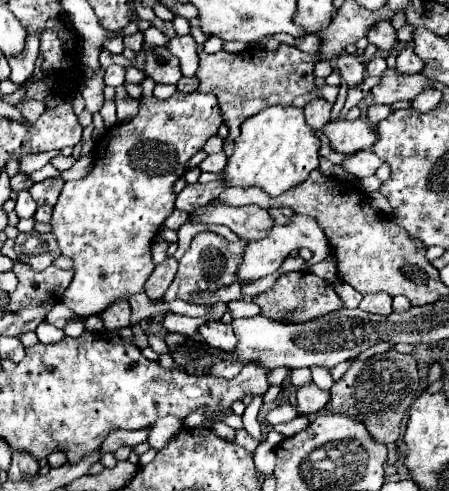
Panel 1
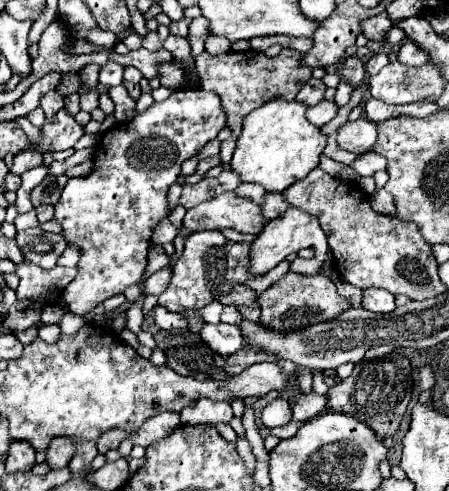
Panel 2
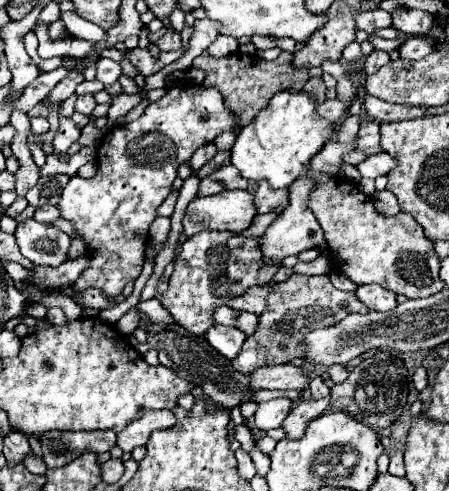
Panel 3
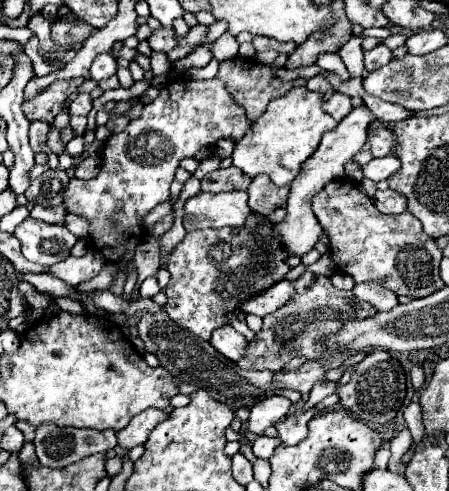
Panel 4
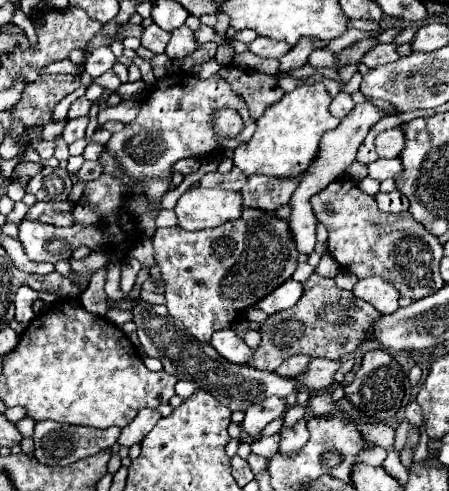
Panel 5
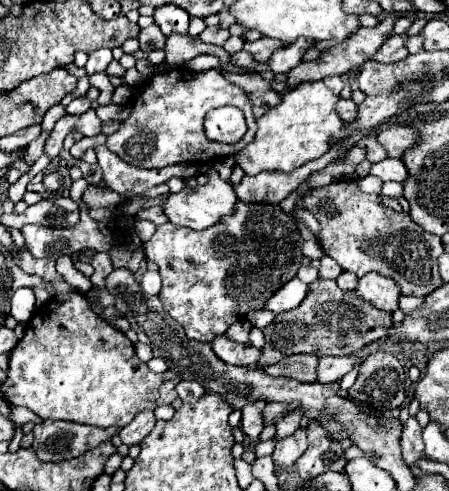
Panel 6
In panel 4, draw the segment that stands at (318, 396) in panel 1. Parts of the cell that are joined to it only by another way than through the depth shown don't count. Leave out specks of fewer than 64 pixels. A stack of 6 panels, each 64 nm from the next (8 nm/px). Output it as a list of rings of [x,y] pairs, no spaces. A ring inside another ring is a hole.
[[[332,394],[332,396],[324,398],[322,402],[318,402],[314,408],[310,408],[310,410],[306,410],[306,412],[292,410],[292,412],[286,416],[286,420],[284,420],[282,424],[278,424],[278,436],[280,436],[282,444],[284,444],[284,446],[300,444],[300,442],[308,436],[308,428],[306,428],[308,420],[314,418],[320,410],[330,408],[330,406],[334,406],[334,404],[338,404],[338,394]]]

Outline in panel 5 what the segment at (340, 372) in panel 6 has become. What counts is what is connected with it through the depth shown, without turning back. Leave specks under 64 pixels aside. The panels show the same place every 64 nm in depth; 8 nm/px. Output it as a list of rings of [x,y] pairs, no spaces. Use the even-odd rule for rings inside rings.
[[[312,358],[312,364],[308,364],[308,376],[304,380],[298,380],[304,384],[304,388],[326,388],[334,382],[334,374],[342,368],[340,360],[328,360],[328,358]]]

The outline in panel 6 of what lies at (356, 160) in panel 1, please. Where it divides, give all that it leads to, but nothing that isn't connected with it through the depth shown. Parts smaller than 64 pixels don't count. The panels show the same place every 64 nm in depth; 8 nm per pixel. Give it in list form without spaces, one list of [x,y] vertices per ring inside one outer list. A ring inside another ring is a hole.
[[[386,158],[386,160],[378,162],[378,164],[374,164],[370,174],[378,176],[384,182],[392,180],[392,182],[400,182],[402,184],[402,182],[408,180],[408,170],[406,170],[404,162],[398,160],[398,158]]]

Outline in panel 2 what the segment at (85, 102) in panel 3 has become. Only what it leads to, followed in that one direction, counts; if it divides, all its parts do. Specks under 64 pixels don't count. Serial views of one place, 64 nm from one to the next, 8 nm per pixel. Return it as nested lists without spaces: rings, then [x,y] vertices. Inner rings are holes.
[[[86,92],[80,96],[80,110],[84,112],[92,112],[94,108],[98,108],[98,92]]]

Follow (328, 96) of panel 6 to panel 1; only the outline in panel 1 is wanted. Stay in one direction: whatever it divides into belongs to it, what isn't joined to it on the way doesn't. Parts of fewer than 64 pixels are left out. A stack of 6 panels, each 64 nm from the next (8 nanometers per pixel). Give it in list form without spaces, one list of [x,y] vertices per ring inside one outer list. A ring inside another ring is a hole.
[[[270,106],[270,108],[264,108],[258,114],[250,116],[248,120],[244,120],[242,132],[236,138],[236,150],[228,158],[228,164],[224,168],[224,176],[226,176],[226,180],[230,180],[228,182],[230,186],[260,186],[270,196],[278,196],[278,194],[286,192],[288,188],[294,188],[296,184],[304,182],[308,178],[308,174],[314,168],[318,168],[318,150],[320,150],[320,146],[322,146],[322,142],[316,136],[316,130],[306,124],[302,108],[296,108],[296,106]]]

